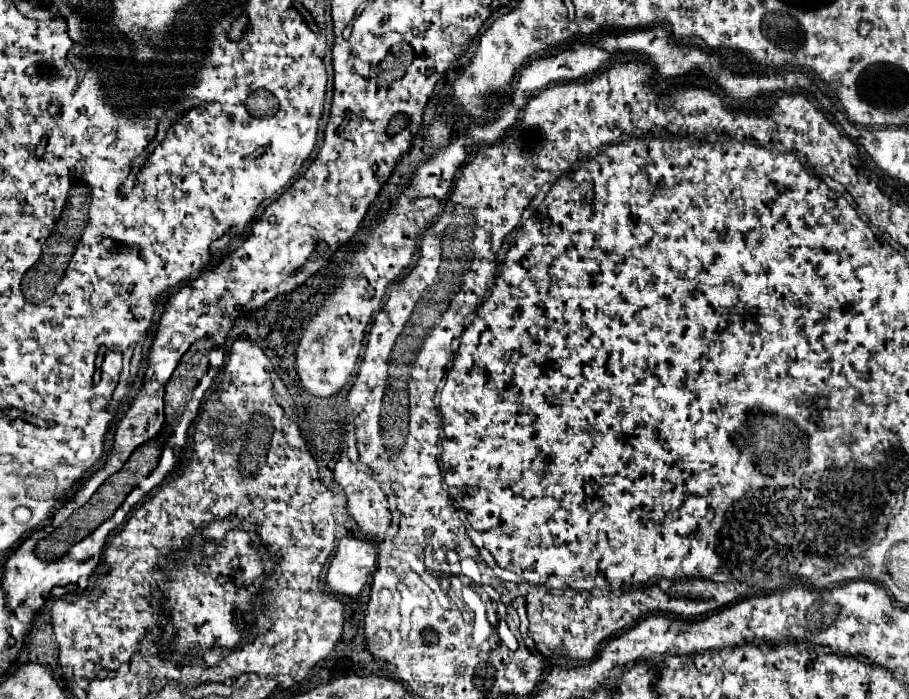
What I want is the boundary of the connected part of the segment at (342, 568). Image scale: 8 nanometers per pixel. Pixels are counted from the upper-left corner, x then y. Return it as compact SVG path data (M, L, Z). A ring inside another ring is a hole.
M345 536L341 538L335 556L331 558L325 584L331 592L347 598L357 598L369 576L375 572L377 550L373 544Z

